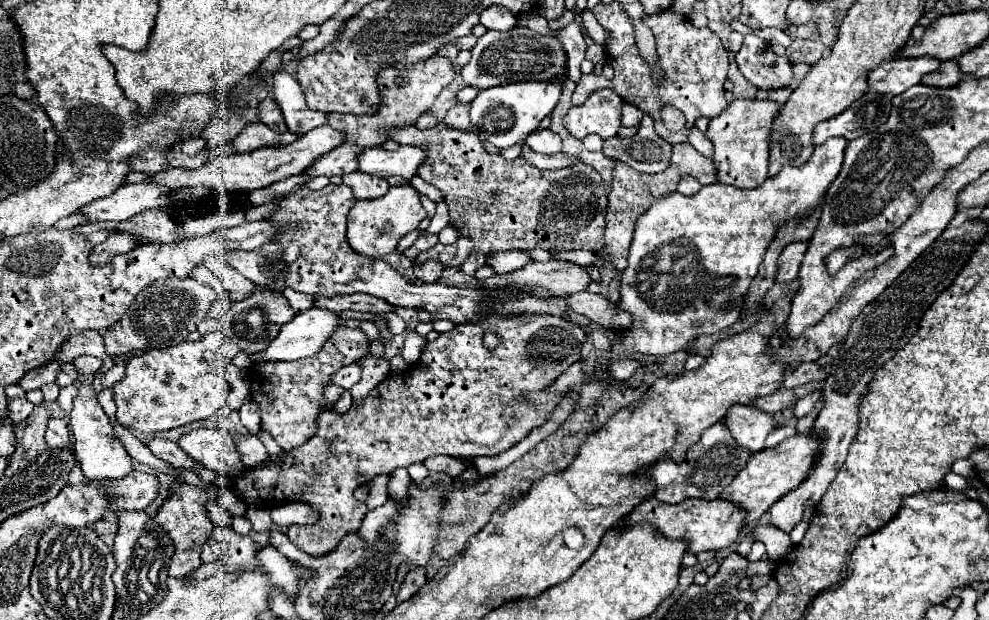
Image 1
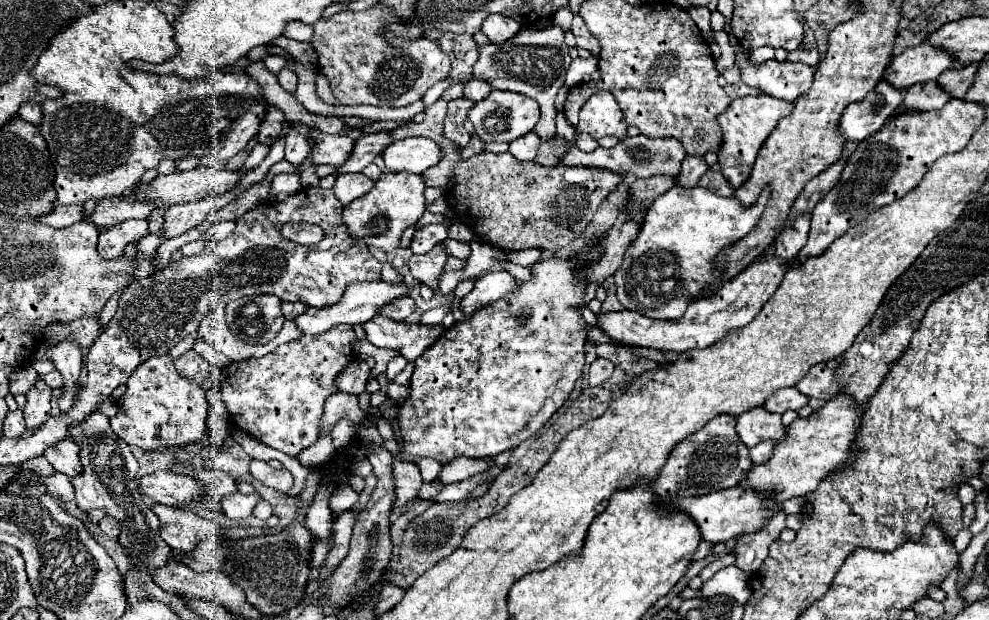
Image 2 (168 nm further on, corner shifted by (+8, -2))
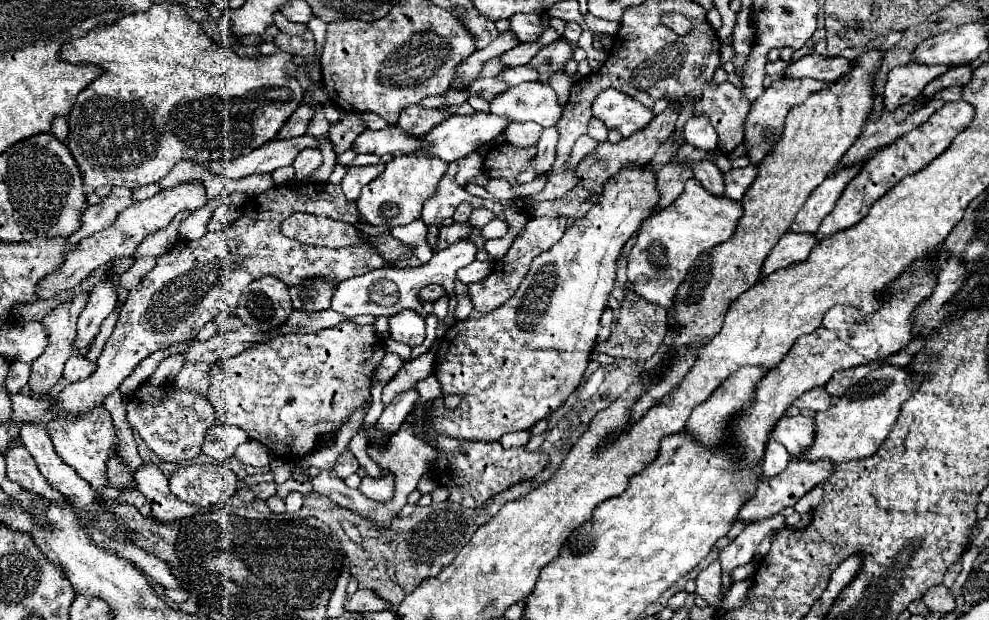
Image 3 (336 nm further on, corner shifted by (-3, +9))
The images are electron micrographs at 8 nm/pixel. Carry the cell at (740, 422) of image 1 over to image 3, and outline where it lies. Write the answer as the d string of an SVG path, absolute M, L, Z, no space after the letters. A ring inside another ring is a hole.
M783 416L771 432L771 438L781 442L791 456L801 456L801 452L813 444L813 416Z

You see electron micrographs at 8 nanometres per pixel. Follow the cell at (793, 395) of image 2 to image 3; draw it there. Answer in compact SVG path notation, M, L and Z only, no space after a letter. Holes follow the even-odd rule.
M813 388L809 392L805 392L803 396L799 396L795 400L795 406L799 410L811 410L811 412L821 412L827 410L831 406L831 396L823 390L823 388Z

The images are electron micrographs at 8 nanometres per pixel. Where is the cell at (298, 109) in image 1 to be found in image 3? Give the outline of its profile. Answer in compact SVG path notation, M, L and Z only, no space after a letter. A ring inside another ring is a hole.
M305 148L297 160L293 162L293 168L295 168L295 180L297 182L305 182L309 184L311 182L311 176L313 172L323 164L323 156L317 148Z

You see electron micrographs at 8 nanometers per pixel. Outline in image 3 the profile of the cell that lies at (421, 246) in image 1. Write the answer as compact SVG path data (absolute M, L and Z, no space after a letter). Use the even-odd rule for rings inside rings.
M451 162L445 178L439 180L437 184L437 192L425 202L423 206L423 222L425 224L435 224L441 226L441 222L445 218L451 218L455 208L463 201L468 201L473 209L480 208L482 199L476 196L467 194L457 182L455 182L455 174L457 174L457 162Z

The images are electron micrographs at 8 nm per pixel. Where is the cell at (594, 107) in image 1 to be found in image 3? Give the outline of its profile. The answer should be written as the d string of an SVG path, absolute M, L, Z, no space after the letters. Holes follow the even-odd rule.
M607 88L593 100L593 116L603 120L609 130L619 130L627 138L653 120L653 110L615 88Z

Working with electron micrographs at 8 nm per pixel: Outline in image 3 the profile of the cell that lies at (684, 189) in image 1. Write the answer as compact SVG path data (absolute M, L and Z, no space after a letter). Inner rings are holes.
M693 116L685 128L685 142L693 144L695 148L711 154L717 148L717 132L715 128L709 124L709 120L705 120L705 116Z

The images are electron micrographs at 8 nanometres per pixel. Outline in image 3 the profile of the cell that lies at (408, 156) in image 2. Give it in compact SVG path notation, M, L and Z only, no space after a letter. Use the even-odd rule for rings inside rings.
M473 112L473 114L455 114L449 120L445 120L443 124L439 124L437 128L433 128L429 134L423 136L425 146L421 148L421 152L429 154L429 156L437 156L445 162L453 162L459 160L463 156L467 156L469 152L475 152L479 146L491 142L493 138L497 138L501 132L505 132L509 120L507 116L497 116L493 112Z

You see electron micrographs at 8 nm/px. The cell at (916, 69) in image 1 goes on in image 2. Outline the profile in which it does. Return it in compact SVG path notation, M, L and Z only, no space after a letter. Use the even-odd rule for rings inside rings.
M920 43L892 57L892 63L888 67L890 75L886 77L886 81L896 89L908 89L914 83L938 79L942 71L952 67L956 67L956 63L946 51Z

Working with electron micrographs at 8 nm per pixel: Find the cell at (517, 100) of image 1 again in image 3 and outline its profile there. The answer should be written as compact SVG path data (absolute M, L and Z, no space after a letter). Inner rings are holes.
M525 82L499 94L491 102L491 112L505 114L511 122L537 122L543 128L555 126L561 118L561 104L551 86L541 82Z

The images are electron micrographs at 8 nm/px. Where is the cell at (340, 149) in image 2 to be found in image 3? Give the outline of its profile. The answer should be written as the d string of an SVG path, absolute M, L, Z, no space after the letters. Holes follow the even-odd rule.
M389 126L379 132L367 128L357 136L353 146L359 154L411 154L417 150L417 140L421 140L421 136L407 136L407 132L401 132L397 126Z

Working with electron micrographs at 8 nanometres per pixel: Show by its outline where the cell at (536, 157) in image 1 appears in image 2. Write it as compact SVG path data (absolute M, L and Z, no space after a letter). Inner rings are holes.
M564 112L557 113L556 133L568 141L566 155L560 159L560 163L572 165L572 167L598 167L598 169L608 169L608 171L620 173L620 175L634 175L634 177L652 177L652 175L662 175L662 173L664 175L676 175L680 171L682 159L686 157L686 151L678 139L650 139L646 135L626 137L612 149L596 147L592 153L578 151L576 129L566 119Z

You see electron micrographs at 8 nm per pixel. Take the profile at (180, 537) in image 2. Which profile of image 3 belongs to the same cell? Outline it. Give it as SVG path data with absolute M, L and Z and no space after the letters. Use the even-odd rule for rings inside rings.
M145 462L135 472L135 482L137 482L137 488L149 500L149 504L153 508L153 516L157 516L159 522L173 522L173 520L193 516L195 512L199 512L197 506L185 504L183 500L177 500L173 496L173 492L169 490L167 478L151 462Z

